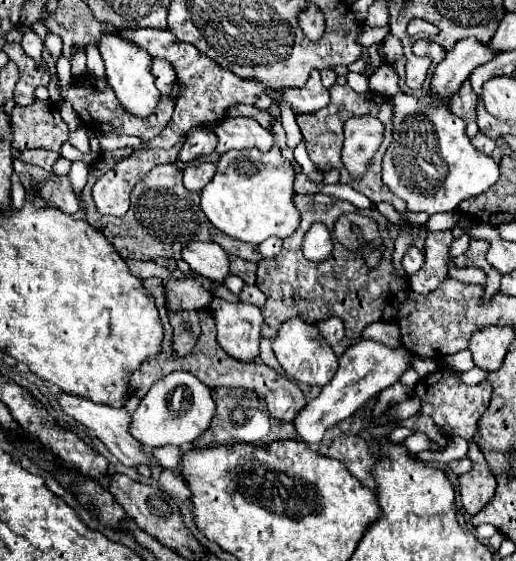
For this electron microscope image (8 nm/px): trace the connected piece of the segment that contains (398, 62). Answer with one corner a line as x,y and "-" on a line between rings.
386,35
384,37
384,55
386,55
386,63
390,63
398,71
400,81
404,81
404,53
402,53
400,39

